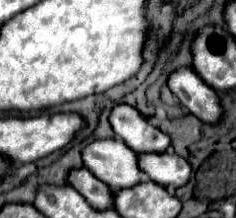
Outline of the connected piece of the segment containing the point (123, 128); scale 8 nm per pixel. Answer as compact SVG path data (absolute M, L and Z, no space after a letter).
M117 104L109 114L111 128L115 136L119 136L133 152L165 152L171 144L169 136L159 128L147 124L145 116L141 116L133 106Z

